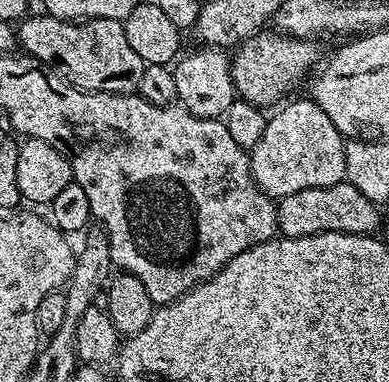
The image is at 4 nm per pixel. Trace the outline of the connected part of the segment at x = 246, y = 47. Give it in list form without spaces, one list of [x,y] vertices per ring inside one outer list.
[[[260,30],[244,40],[234,49],[231,56],[231,77],[235,83],[236,93],[249,103],[260,106],[275,103],[278,105],[284,98],[290,97],[292,95],[290,92],[303,79],[306,81],[320,63],[319,48],[315,45],[318,43],[314,39],[302,40],[278,30],[267,31]]]

